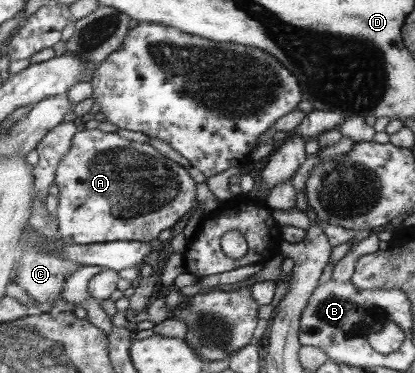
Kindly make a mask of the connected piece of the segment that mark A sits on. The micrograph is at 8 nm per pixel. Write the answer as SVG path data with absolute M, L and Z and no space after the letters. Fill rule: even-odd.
M86 129L85 131L79 131L72 140L71 148L69 152L61 159L58 169L55 173L54 182L59 186L59 206L55 210L55 218L57 222L58 236L67 245L87 245L91 243L112 243L115 241L141 241L151 242L155 240L155 237L165 231L165 229L173 229L173 223L177 225L177 221L193 211L197 207L198 200L198 183L195 183L191 179L187 169L181 167L179 163L163 157L159 151L151 147L149 144L137 143L137 141L128 141L123 137L119 137L118 133L104 133L99 129Z

